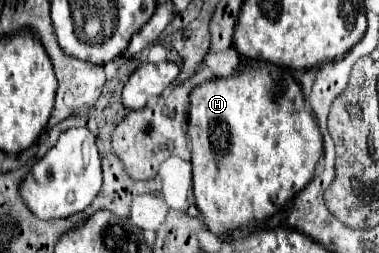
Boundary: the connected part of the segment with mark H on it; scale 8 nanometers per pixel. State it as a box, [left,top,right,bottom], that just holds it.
[188,60,322,235]

